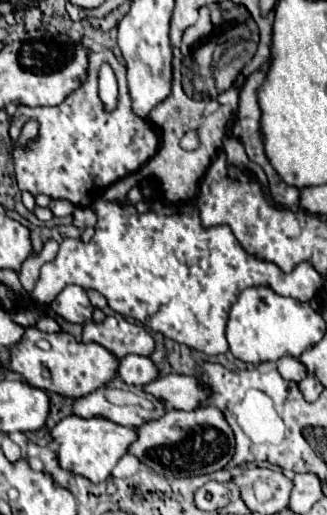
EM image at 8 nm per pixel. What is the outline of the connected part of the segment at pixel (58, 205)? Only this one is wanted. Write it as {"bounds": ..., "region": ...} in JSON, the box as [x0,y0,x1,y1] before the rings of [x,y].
{"bounds":[50,201,74,217],"region":[[[52,201],[50,203],[50,209],[56,217],[66,217],[66,215],[72,215],[74,211],[74,205],[70,201]]]}

